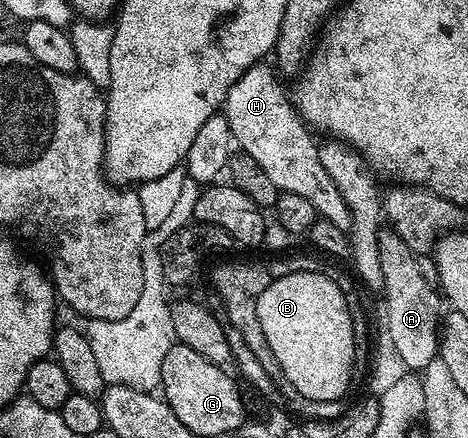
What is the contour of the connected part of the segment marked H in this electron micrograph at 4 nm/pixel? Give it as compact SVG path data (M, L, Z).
M258 65L247 69L243 77L231 85L223 104L223 114L230 125L232 142L259 164L259 169L267 173L278 192L296 193L311 201L320 218L349 233L352 229L351 209L347 207L339 187L331 181L330 174L323 169L318 140L313 140L314 132L298 115L290 96L286 91L284 93L277 81L278 72L273 71L268 71L265 65Z

